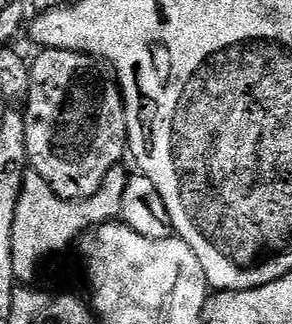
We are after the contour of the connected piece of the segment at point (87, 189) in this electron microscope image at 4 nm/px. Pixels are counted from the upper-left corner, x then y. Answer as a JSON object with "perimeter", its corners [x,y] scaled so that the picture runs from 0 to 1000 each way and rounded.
{"perimeter":[[[144,151],[127,160],[130,173],[113,173],[103,201],[103,235],[110,262],[103,265],[103,296],[89,309],[82,333],[82,364],[89,370],[89,444],[96,448],[96,485],[103,488],[103,515],[178,571],[178,583],[209,614],[312,614],[325,596],[349,580],[356,546],[390,515],[421,500],[418,475],[428,481],[438,466],[438,426],[432,417],[432,315],[418,309],[418,272],[404,265],[404,235],[390,228],[387,207],[353,182],[332,182],[325,170],[291,170],[271,157],[178,157]]]}

